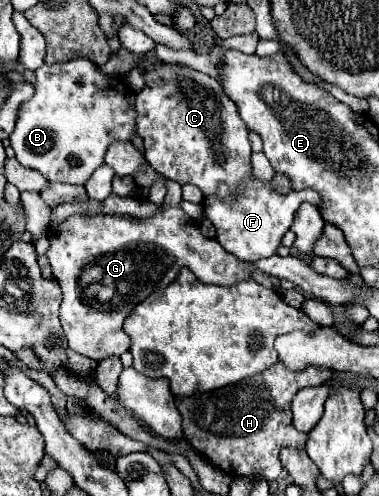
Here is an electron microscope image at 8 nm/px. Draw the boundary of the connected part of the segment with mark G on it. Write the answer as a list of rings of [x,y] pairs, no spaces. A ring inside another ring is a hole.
[[[160,206],[152,218],[144,218],[138,222],[134,222],[131,215],[76,214],[62,220],[56,228],[50,228],[48,240],[50,240],[50,248],[46,252],[46,258],[64,294],[60,306],[60,322],[68,340],[68,348],[96,362],[108,356],[120,356],[128,350],[130,338],[122,330],[124,318],[132,312],[132,308],[138,302],[148,298],[154,290],[168,286],[182,268],[190,268],[198,280],[218,286],[232,286],[240,280],[252,278],[250,264],[230,256],[216,240],[204,238],[196,222],[190,216],[186,216],[180,206],[170,206],[170,208]]]

